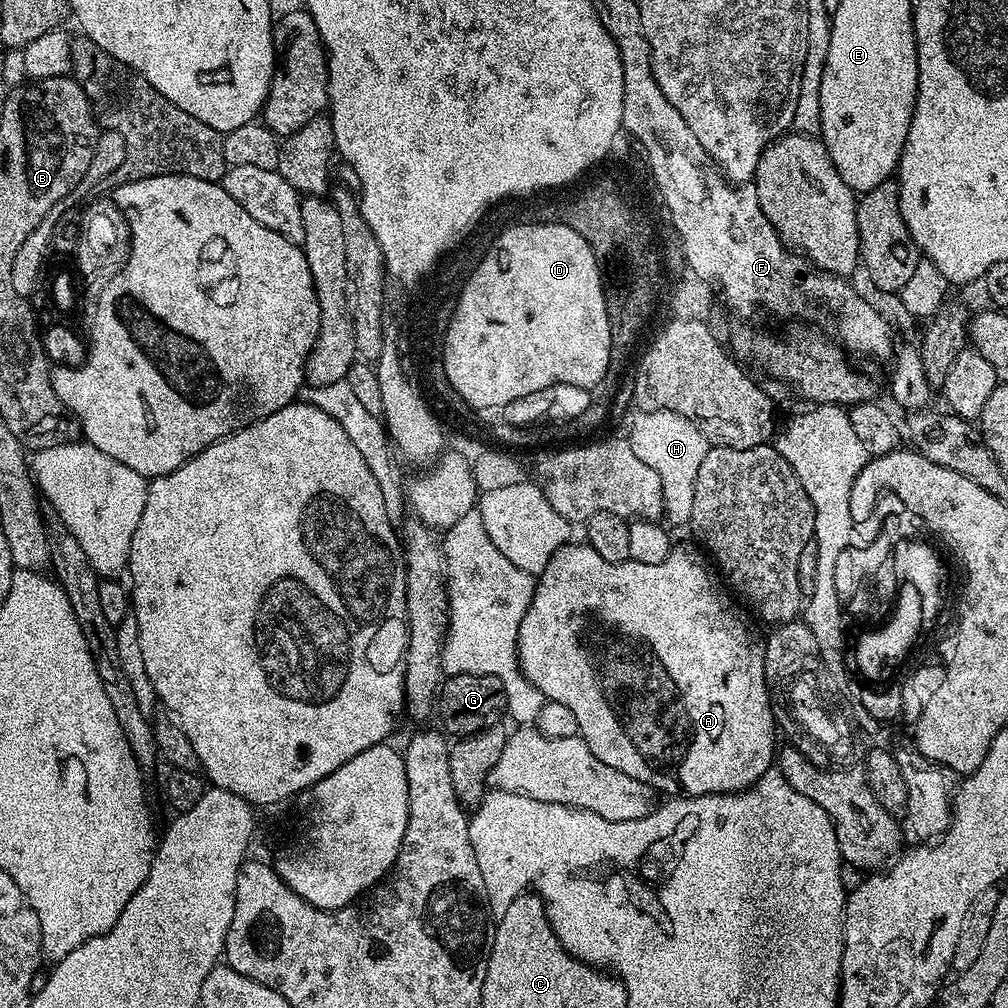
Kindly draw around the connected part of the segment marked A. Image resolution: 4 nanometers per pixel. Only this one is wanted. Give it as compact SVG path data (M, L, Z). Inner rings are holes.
M569 542L554 550L546 568L539 574L534 596L522 618L522 626L518 626L516 656L520 659L522 675L544 695L545 701L561 703L575 715L579 737L587 742L598 762L606 762L606 766L614 766L614 770L622 770L622 774L638 778L638 782L650 786L657 793L668 792L664 794L672 798L709 796L742 792L757 784L774 764L778 720L774 715L770 690L766 686L764 668L759 664L757 633L748 629L747 622L732 605L733 597L727 591L719 592L707 566L688 552L672 550L664 561L654 565L629 558L606 562L587 542L576 543Z

